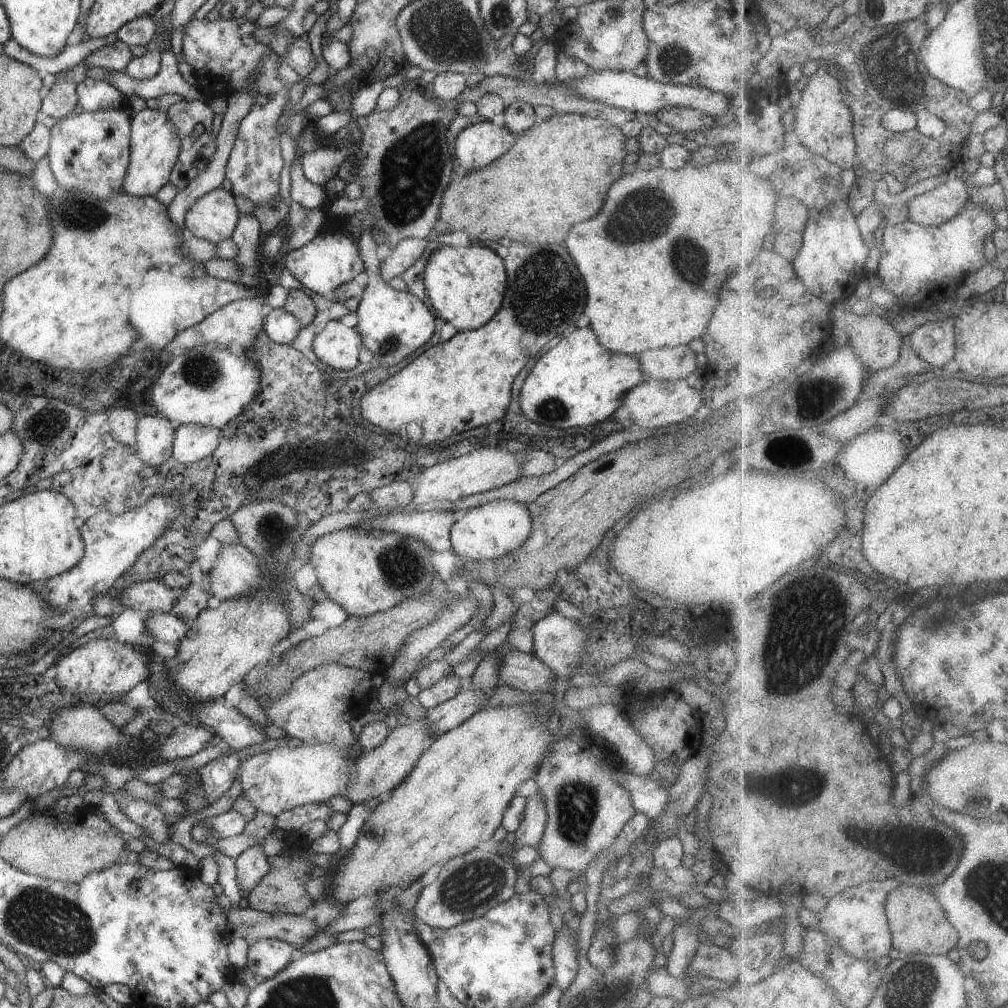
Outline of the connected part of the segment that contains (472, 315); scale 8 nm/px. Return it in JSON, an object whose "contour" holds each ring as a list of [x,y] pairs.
{"contour":[[[443,244],[429,258],[424,272],[428,298],[436,314],[459,331],[473,331],[484,326],[503,305],[507,273],[496,251],[478,245],[450,247]]]}

